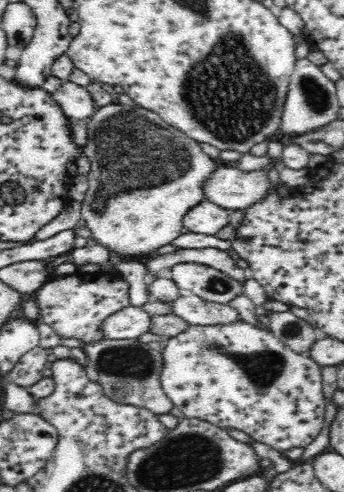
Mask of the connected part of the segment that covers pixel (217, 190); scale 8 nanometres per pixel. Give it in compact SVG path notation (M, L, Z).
M231 166L217 167L203 183L206 200L221 207L247 209L272 191L267 170L245 172Z

